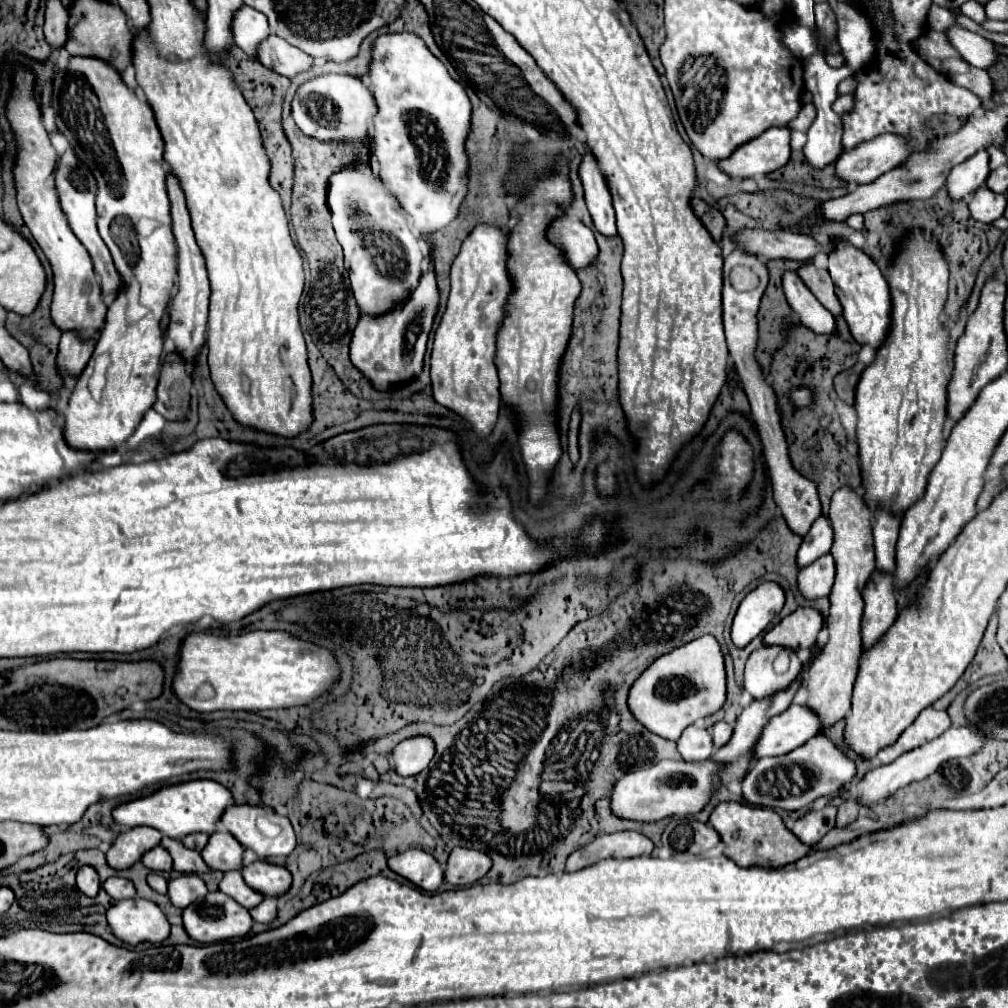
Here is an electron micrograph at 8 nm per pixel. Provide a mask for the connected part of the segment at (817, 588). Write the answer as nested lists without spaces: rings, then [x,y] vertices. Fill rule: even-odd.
[[[831,554],[817,558],[799,572],[799,590],[805,598],[829,596],[835,582],[835,562]]]

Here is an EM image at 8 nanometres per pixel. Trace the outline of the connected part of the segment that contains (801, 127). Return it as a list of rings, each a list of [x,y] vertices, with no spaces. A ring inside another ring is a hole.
[[[813,103],[805,104],[801,108],[801,112],[797,114],[797,118],[793,118],[793,122],[789,122],[791,130],[799,130],[799,132],[807,132],[807,128],[811,126],[811,122],[815,119],[816,110]]]

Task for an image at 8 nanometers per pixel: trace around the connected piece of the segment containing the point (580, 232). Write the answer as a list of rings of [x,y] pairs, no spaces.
[[[559,216],[549,228],[549,238],[565,252],[569,264],[575,270],[587,268],[597,258],[597,242],[589,228],[581,222],[569,220],[569,216]]]

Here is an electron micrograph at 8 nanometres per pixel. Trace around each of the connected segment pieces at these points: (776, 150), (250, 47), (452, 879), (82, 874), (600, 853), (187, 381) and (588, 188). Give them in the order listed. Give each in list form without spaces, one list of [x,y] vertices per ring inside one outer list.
[[[787,126],[769,128],[765,134],[747,142],[719,168],[731,178],[751,178],[755,174],[769,174],[783,168],[791,156],[791,130]]]
[[[241,6],[233,14],[231,30],[233,30],[233,42],[241,46],[241,50],[245,50],[247,54],[253,54],[253,58],[255,58],[257,42],[269,36],[269,24],[265,14],[261,14],[251,6]]]
[[[457,846],[449,856],[445,880],[453,886],[471,886],[481,880],[491,870],[491,866],[493,862],[485,852]]]
[[[83,866],[77,872],[77,888],[87,894],[87,896],[97,896],[99,888],[101,888],[101,880],[97,876],[97,872],[93,870],[93,866]]]
[[[617,832],[595,838],[583,850],[577,850],[567,860],[567,872],[577,872],[605,858],[635,858],[653,852],[653,842],[639,832]]]
[[[169,352],[159,376],[157,402],[155,410],[165,420],[187,420],[187,410],[191,402],[191,378],[187,364],[179,358],[177,352]]]
[[[587,152],[583,158],[583,164],[579,168],[579,176],[585,188],[585,202],[589,208],[589,214],[593,218],[593,224],[597,232],[603,236],[617,236],[615,228],[615,210],[611,204],[609,188],[605,186],[605,178],[601,178],[601,172],[597,170],[597,164],[593,162],[593,156]]]

